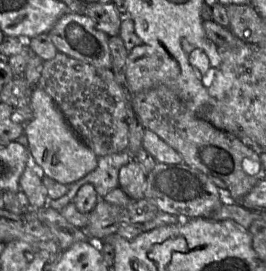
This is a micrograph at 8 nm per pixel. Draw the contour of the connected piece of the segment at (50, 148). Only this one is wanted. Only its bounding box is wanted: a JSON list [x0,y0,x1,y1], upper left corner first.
[25,88,98,185]

